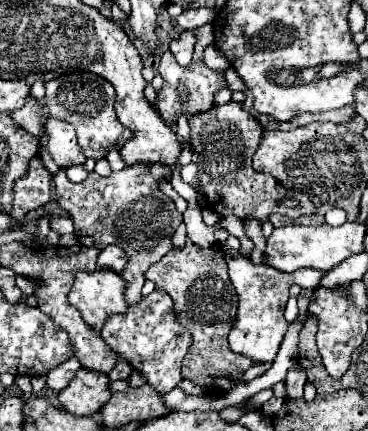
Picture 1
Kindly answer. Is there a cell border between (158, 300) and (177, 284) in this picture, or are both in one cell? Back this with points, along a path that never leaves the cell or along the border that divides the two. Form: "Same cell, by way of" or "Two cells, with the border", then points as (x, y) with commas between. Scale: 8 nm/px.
Two cells, with the border (156, 289), (164, 290), (164, 292), (167, 292), (172, 297), (172, 300), (174, 301), (176, 318), (178, 318), (178, 320), (192, 333), (192, 344)

